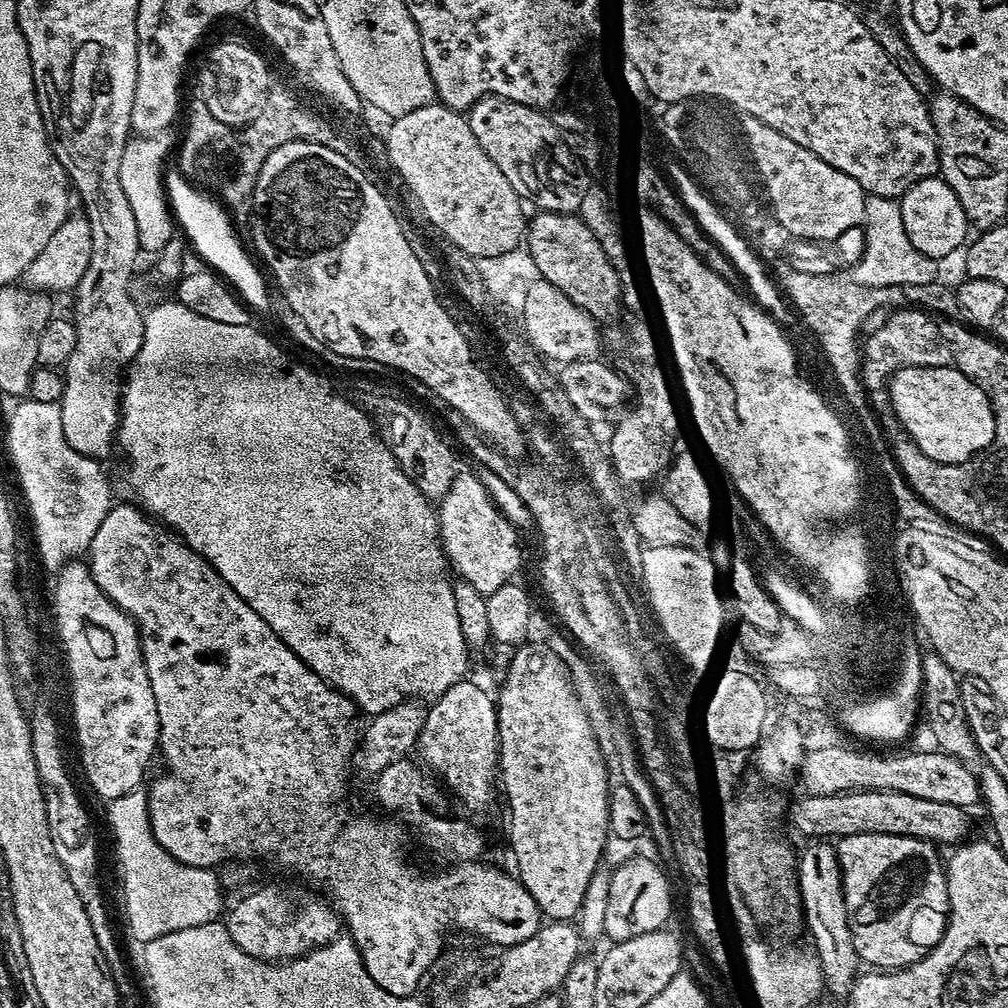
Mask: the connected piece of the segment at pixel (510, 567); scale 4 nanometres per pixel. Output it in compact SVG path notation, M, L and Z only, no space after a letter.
M467 470L453 479L440 498L439 508L436 508L436 532L443 557L459 575L457 577L480 595L487 596L515 577L522 552L515 530L492 504L483 484L473 474Z

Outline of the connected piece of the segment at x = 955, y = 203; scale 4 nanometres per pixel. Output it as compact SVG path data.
M939 175L919 180L913 188L899 197L898 203L906 232L910 234L910 242L922 254L940 262L943 261L943 256L965 247L969 239L968 228L970 229L968 215L964 212L958 194L954 194L954 190Z

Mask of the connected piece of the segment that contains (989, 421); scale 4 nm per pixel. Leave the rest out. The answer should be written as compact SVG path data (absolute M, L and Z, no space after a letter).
M959 367L900 368L888 382L886 396L892 399L892 408L904 426L907 435L918 438L924 453L944 464L964 464L993 447L996 439L996 414L988 395Z

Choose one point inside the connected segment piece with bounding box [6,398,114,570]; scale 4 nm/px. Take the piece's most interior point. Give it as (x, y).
(69, 494)

